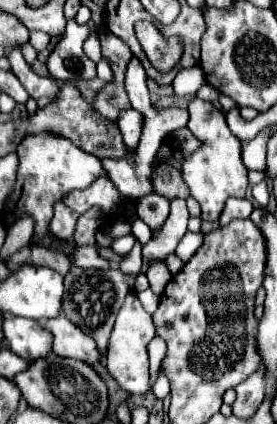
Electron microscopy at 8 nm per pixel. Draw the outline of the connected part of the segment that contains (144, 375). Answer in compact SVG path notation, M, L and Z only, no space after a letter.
M130 290L126 296L126 302L122 310L116 316L116 324L108 342L108 352L106 352L106 368L112 374L112 378L120 384L122 390L130 394L146 394L148 392L148 342L154 338L154 324L152 316L142 308L138 300L138 292Z

